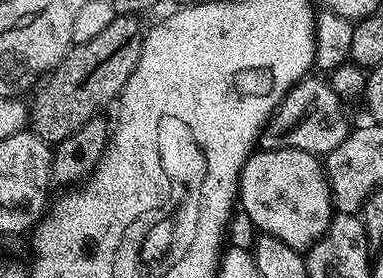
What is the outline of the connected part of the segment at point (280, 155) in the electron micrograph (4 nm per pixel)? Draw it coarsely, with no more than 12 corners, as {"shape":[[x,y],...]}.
{"shape":[[260,148],[239,176],[260,234],[312,249],[333,216],[316,154]]}

